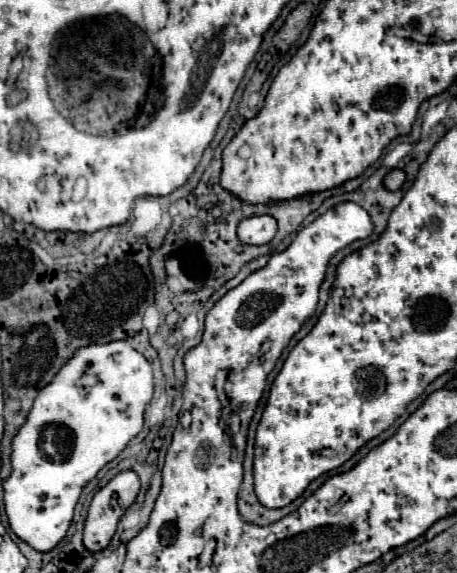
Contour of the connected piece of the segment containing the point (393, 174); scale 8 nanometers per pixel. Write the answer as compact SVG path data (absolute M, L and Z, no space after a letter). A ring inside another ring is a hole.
M394 169L384 178L385 186L390 191L400 189L405 182L406 175L400 169Z

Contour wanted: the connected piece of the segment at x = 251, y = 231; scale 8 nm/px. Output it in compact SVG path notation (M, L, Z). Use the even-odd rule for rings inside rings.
M272 216L244 218L238 226L238 238L246 244L268 244L276 234L276 220Z

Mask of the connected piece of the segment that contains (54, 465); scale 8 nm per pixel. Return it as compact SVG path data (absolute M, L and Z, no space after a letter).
M118 340L118 342L108 342L108 344L102 344L102 346L86 346L86 348L80 348L64 366L62 370L54 376L54 380L44 388L40 390L40 394L36 396L34 400L34 406L28 414L28 420L26 424L18 430L18 434L14 436L12 440L12 474L4 480L4 506L6 506L6 514L8 514L8 522L10 522L10 528L12 532L24 540L26 544L30 544L34 550L38 552L50 552L52 548L56 548L56 544L60 540L64 540L68 528L70 528L70 522L72 522L72 516L74 516L74 508L78 504L78 498L82 494L82 488L108 464L112 462L124 448L126 444L140 434L142 430L142 424L144 424L144 408L146 404L152 400L152 392L154 392L154 378L152 378L152 368L150 368L150 362L140 354L136 352L132 346L128 346L124 340Z

